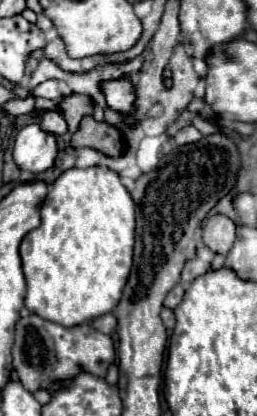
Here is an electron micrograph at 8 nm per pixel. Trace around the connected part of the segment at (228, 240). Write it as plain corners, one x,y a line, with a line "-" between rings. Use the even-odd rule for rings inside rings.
214,215
206,221
204,227
204,243
214,253
226,255
232,249
236,237
236,225
226,215

